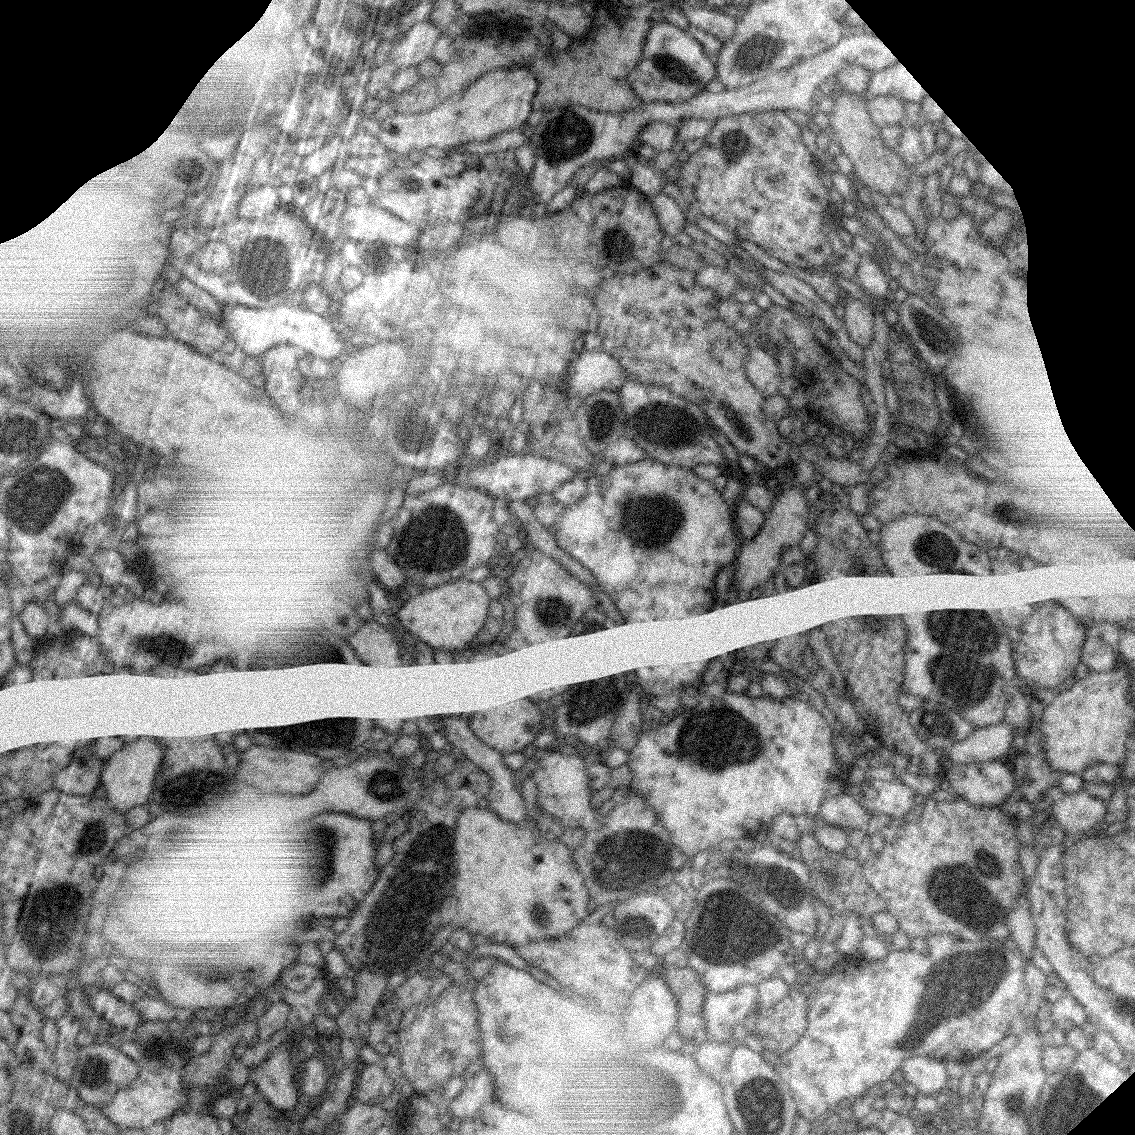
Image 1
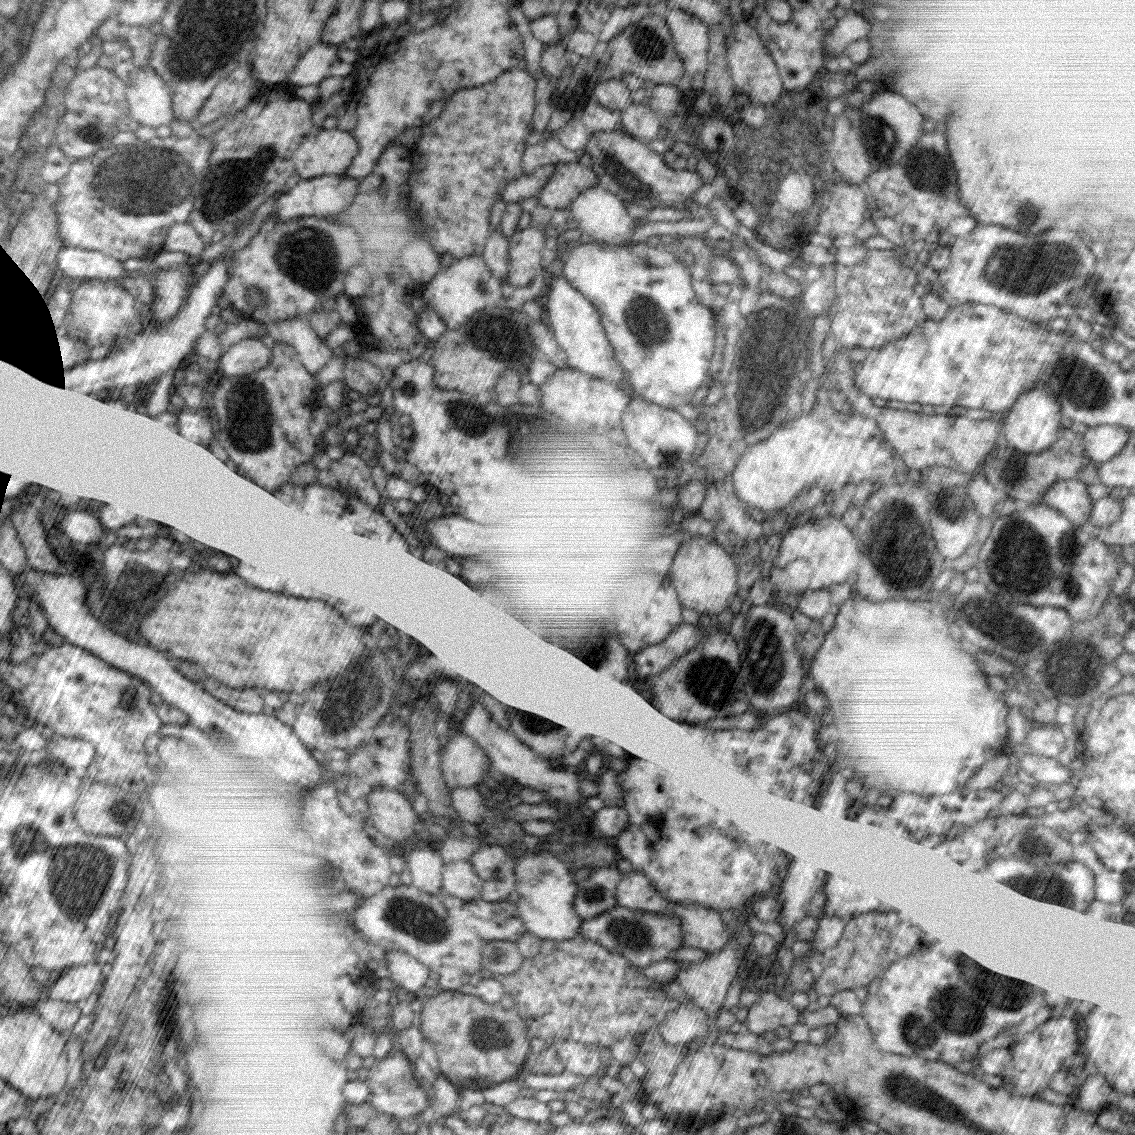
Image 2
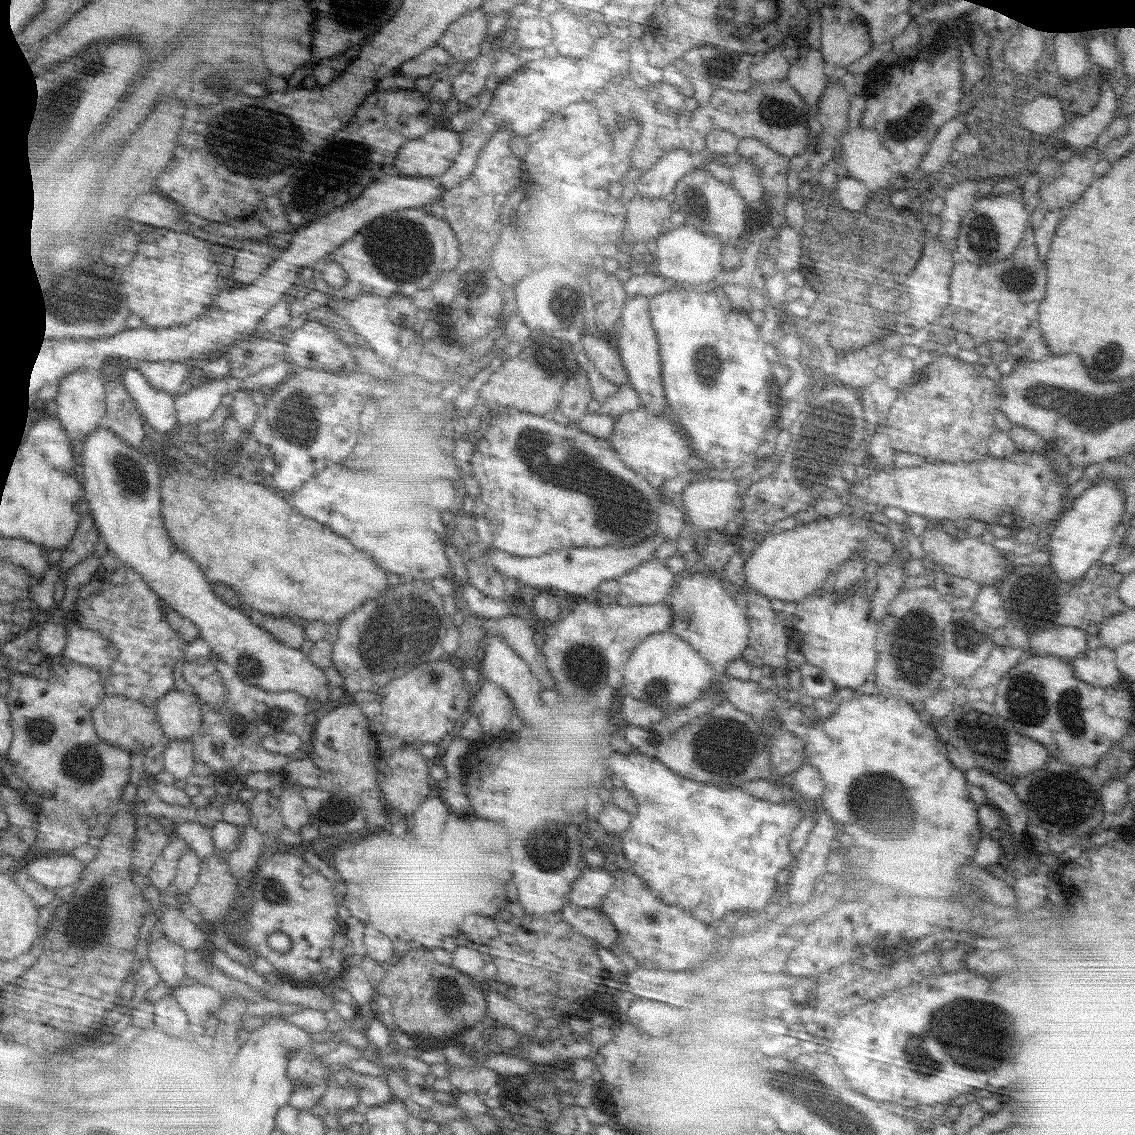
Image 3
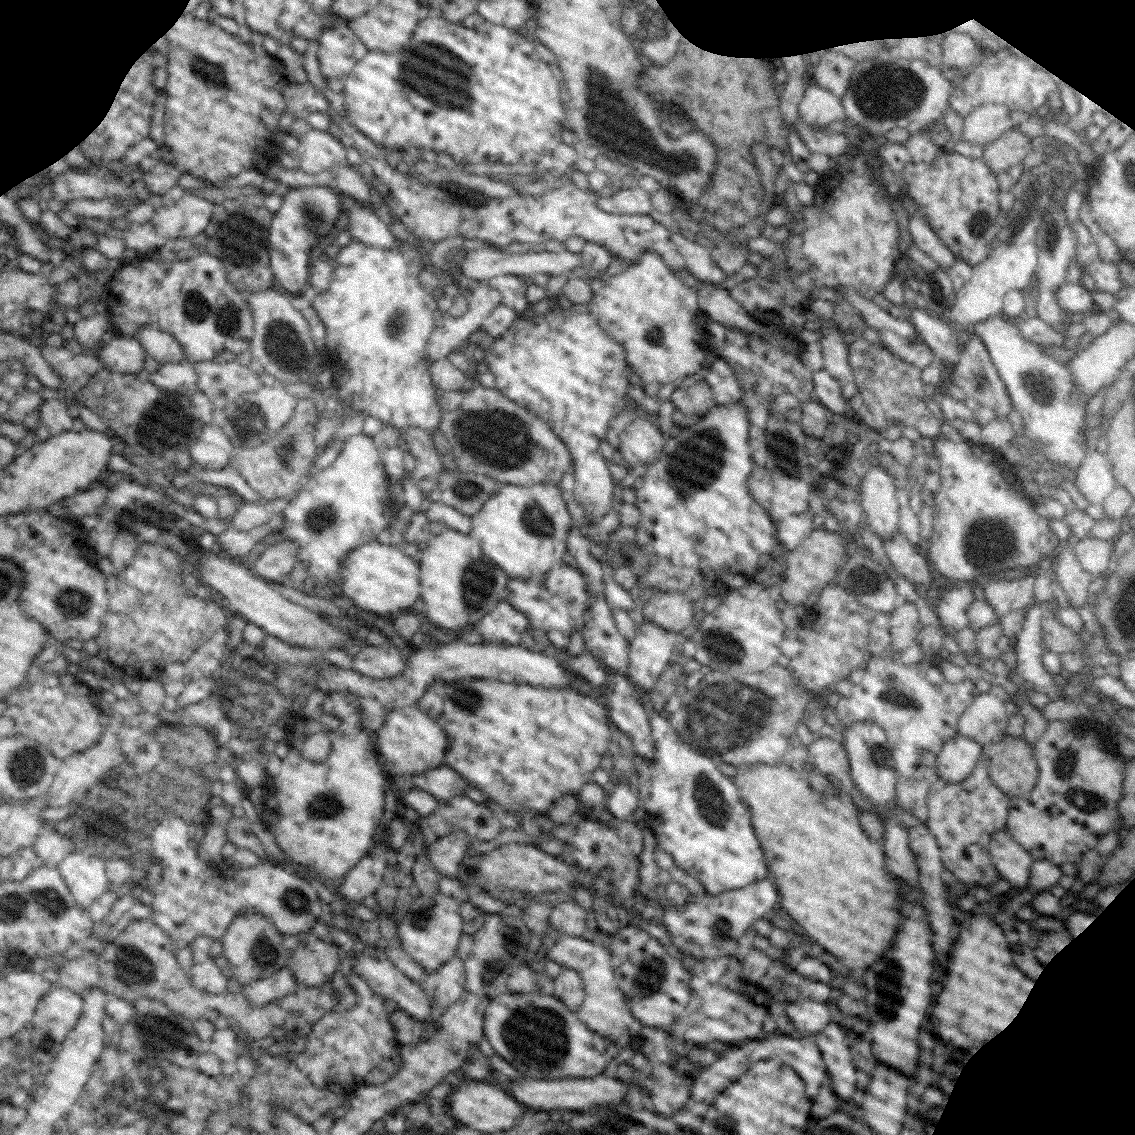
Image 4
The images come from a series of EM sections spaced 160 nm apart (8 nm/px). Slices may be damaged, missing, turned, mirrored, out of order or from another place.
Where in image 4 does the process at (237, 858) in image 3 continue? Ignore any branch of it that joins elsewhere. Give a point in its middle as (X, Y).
(952, 609)

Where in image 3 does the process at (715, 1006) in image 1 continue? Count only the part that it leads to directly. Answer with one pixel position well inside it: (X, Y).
(1068, 643)

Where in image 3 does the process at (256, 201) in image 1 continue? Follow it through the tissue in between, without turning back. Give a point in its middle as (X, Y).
(178, 714)

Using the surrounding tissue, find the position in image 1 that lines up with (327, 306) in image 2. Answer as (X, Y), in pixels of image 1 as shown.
(22, 630)

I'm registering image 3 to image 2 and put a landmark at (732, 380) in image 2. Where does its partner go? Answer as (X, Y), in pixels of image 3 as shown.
(779, 463)

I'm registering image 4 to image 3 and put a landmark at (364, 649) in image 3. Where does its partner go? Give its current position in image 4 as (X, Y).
(770, 710)

